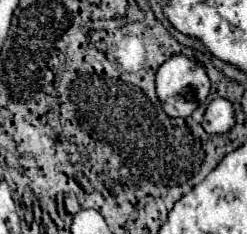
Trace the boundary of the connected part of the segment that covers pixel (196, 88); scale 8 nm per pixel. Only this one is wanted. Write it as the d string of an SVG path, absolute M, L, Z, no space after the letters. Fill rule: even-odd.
M172 56L156 72L156 94L172 118L188 118L210 92L204 68L186 56Z

